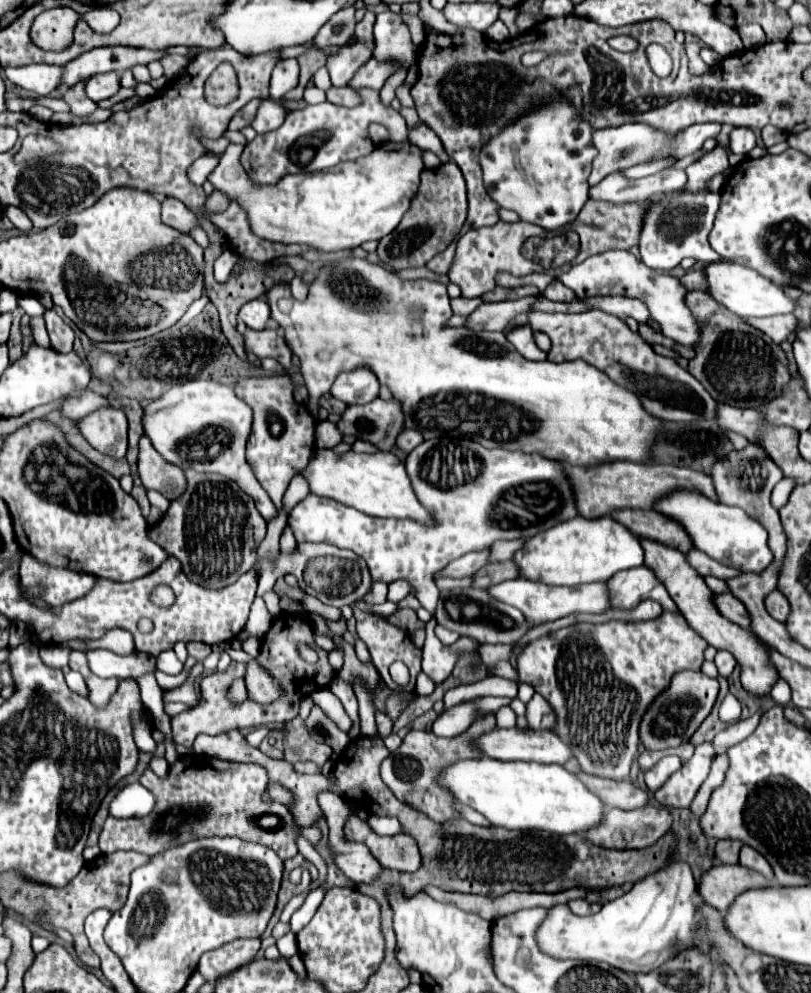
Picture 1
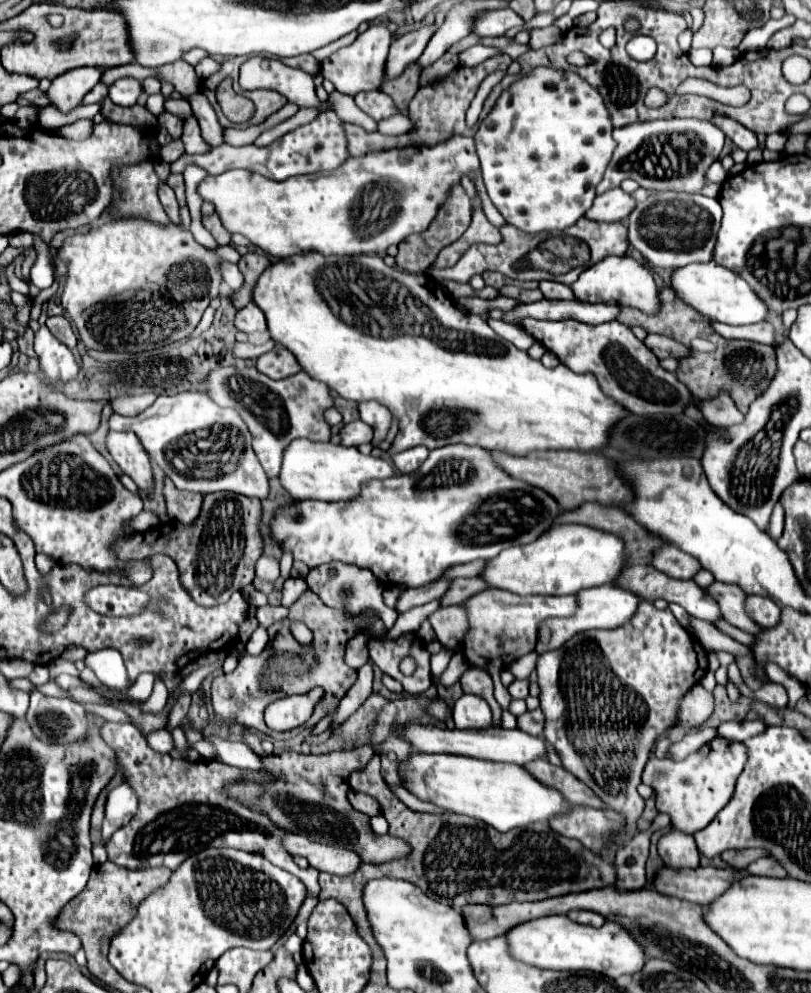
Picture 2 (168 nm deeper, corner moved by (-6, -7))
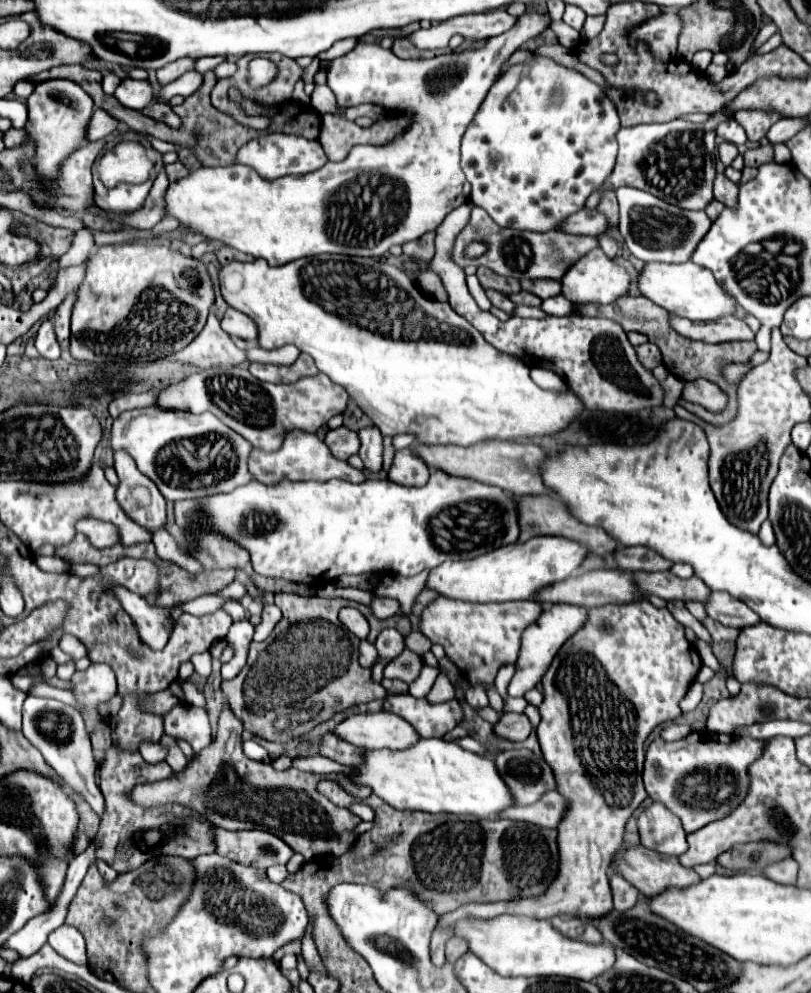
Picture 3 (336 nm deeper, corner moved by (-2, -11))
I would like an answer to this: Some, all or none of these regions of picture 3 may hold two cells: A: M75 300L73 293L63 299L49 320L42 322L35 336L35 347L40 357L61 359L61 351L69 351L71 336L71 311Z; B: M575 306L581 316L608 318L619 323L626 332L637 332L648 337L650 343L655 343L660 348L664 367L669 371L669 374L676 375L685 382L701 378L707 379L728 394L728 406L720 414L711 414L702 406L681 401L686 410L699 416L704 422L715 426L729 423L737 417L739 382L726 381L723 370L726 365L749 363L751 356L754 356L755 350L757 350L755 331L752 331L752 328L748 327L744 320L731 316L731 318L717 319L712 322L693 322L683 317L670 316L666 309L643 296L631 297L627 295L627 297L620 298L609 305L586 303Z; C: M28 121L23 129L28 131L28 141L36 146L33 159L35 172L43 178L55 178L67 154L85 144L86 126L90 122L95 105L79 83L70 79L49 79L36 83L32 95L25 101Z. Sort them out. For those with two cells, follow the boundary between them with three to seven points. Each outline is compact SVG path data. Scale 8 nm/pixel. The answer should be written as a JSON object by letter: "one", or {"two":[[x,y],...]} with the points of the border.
{"A":{"two":[[49,319],[55,335],[61,350]]},"B":{"two":[[671,316],[671,326],[680,334],[694,340],[708,343],[732,340],[754,342]]},"C":"one"}

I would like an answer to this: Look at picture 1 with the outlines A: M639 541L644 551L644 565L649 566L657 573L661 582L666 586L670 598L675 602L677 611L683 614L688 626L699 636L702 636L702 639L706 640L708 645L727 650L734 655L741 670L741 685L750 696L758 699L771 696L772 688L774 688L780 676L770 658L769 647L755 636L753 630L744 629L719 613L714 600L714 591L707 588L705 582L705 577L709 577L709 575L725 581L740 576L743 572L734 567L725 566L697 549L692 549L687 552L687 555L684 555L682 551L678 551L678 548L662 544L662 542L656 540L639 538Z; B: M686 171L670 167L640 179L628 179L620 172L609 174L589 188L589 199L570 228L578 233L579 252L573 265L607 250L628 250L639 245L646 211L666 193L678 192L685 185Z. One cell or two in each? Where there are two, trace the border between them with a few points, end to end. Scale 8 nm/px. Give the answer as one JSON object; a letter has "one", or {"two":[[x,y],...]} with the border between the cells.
{"A":{"two":[[686,555],[688,563],[704,577]]},"B":{"two":[[659,196],[652,195],[640,202],[622,203],[607,202],[603,199],[589,199]]}}

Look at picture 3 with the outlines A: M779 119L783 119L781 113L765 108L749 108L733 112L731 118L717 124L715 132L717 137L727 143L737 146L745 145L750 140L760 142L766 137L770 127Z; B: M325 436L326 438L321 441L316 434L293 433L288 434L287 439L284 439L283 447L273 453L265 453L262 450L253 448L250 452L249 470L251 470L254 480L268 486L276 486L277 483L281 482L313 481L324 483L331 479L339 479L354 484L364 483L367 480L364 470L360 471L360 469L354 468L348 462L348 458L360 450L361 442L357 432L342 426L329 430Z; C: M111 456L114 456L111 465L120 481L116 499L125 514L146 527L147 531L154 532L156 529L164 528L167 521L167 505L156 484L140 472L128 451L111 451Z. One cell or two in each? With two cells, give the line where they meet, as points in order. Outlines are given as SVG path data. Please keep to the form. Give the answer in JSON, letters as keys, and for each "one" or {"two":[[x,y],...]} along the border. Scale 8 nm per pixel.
{"A":{"two":[[731,118],[743,128],[749,139]]},"B":{"two":[[323,440],[337,458],[347,460]]},"C":"one"}

